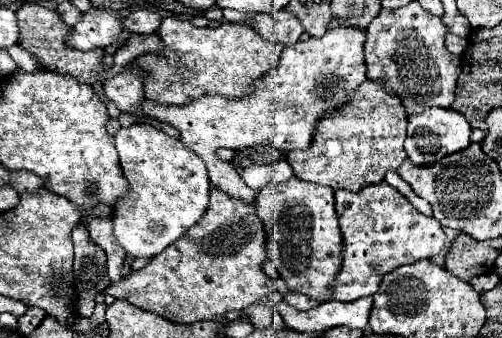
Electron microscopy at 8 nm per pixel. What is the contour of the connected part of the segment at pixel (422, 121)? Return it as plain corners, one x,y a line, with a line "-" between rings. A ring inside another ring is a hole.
427,108
417,116
409,116
405,152
407,152
407,158
417,166
439,162
447,154
465,150
469,144
471,144
471,126
463,114
451,108

